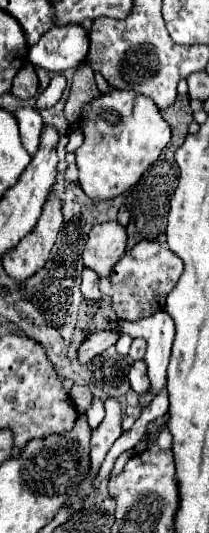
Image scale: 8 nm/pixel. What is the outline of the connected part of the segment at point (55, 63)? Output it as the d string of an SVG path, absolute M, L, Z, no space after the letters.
M82 25L52 27L30 49L30 61L52 73L78 67L88 53L88 33Z

